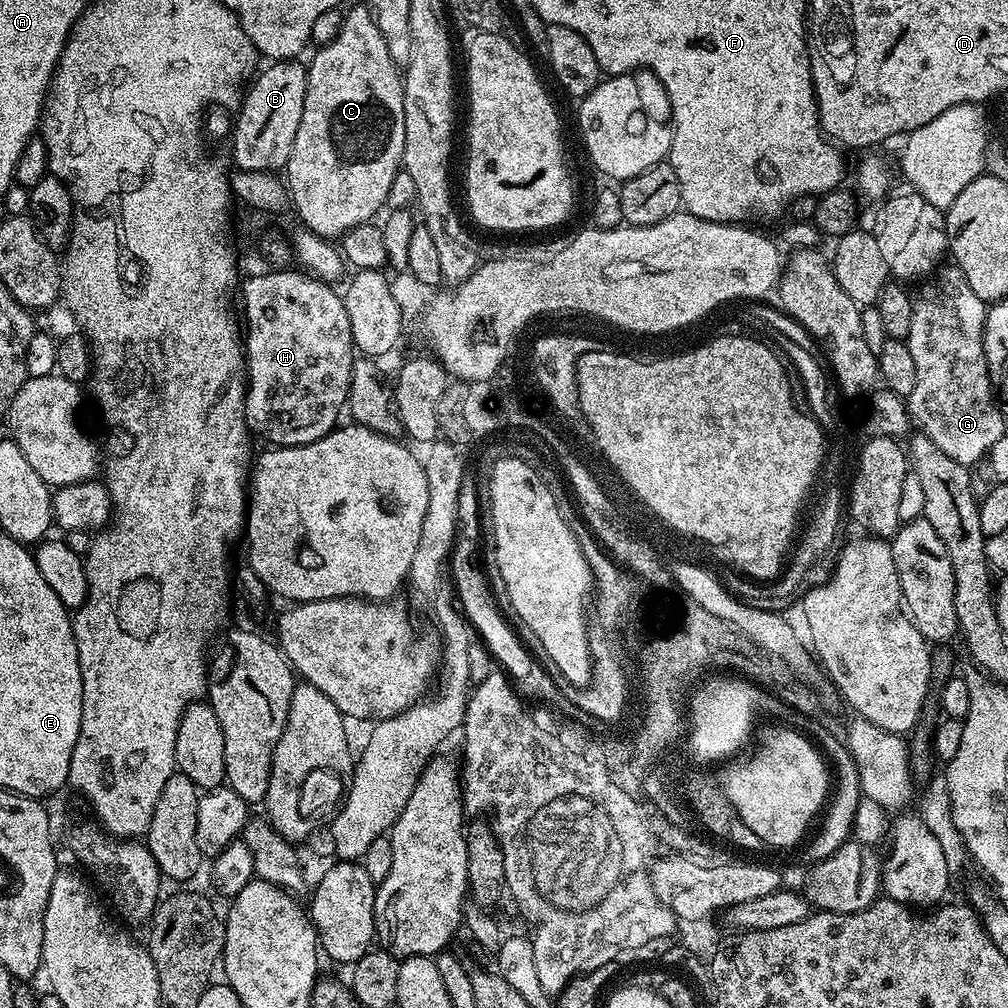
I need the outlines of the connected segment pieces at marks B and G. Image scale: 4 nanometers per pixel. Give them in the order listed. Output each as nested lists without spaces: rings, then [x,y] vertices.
[[[277,60],[267,66],[248,93],[243,93],[240,113],[235,113],[231,125],[230,143],[237,169],[279,173],[288,167],[294,134],[298,134],[298,122],[302,122],[308,69],[296,60]]]
[[[943,268],[923,281],[925,284],[921,286],[920,293],[915,293],[912,302],[914,318],[910,318],[910,334],[906,343],[914,357],[914,390],[908,392],[906,403],[911,419],[920,423],[919,431],[931,438],[938,450],[959,464],[972,466],[987,455],[998,438],[1005,436],[1006,416],[1000,411],[992,384],[988,381],[984,353],[984,323],[988,317],[986,301],[970,290],[970,282],[966,282],[960,268]]]

